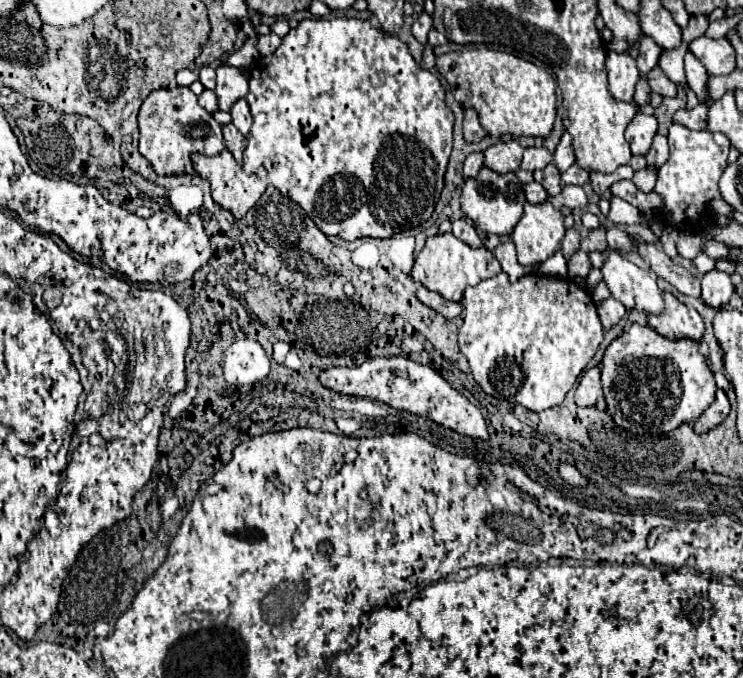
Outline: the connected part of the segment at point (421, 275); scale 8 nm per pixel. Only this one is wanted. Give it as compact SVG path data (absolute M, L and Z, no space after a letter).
M438 233L434 237L428 237L424 249L418 253L414 261L410 275L416 281L420 281L424 287L428 287L430 291L438 291L446 299L462 301L462 293L466 287L476 285L482 279L494 277L500 271L502 269L500 269L498 259L486 247L474 249L474 247L468 247L464 241L456 239L452 233Z

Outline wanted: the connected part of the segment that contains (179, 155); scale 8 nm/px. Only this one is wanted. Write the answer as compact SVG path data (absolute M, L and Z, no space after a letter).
M172 87L172 89L152 91L140 107L138 123L140 123L140 155L152 163L152 167L158 175L190 173L190 167L192 167L190 153L196 151L202 155L218 155L224 149L224 137L222 137L220 123L214 121L212 113L208 113L206 109L202 109L198 105L198 97L188 87Z

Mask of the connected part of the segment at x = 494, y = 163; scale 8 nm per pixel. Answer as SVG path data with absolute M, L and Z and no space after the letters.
M506 139L484 151L484 165L500 175L506 175L510 171L518 171L522 163L522 153L524 147L516 139Z

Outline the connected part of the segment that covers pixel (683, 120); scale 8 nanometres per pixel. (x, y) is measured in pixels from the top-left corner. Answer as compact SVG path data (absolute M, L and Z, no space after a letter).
M708 99L708 101L704 101L704 103L700 103L698 107L694 107L694 109L678 109L676 113L674 113L674 119L676 119L676 123L680 123L680 125L684 125L684 127L688 127L688 129L706 129L706 119L708 119L708 109L710 109L710 105L712 105L714 101L712 99Z

